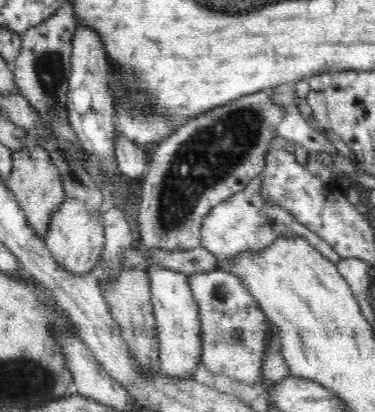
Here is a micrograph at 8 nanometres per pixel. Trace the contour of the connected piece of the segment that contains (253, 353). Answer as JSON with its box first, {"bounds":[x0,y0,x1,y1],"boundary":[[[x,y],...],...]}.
{"bounds":[188,267,271,387],"boundary":[[[219,267],[209,272],[188,276],[189,287],[201,319],[202,362],[214,375],[225,375],[254,387],[263,382],[263,360],[271,342],[271,321],[267,320],[259,303],[239,275]]]}

